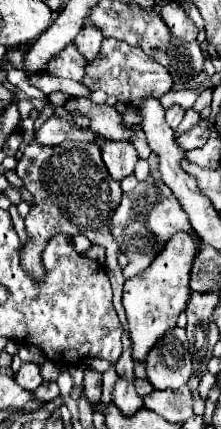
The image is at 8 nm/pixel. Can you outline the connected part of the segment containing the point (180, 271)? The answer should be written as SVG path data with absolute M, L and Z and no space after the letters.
M174 236L174 240L170 240L164 246L164 252L160 252L160 256L156 256L156 260L144 272L134 276L132 280L126 280L122 304L126 308L128 328L132 336L134 362L146 362L146 356L152 350L152 346L176 326L178 314L186 308L186 302L190 298L190 268L196 248L198 242L190 236Z

